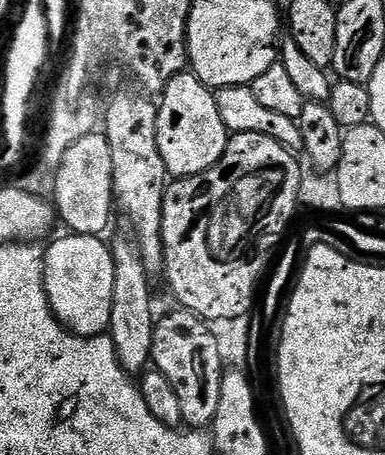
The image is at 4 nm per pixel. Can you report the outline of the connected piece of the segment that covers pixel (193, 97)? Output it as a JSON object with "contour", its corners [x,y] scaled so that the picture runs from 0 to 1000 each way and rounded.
{"contour":[[[481,152],[431,187],[410,218],[410,336],[431,354],[431,371],[449,396],[504,389],[535,380],[587,336],[597,292],[577,275],[553,193],[538,191],[519,171]]]}

